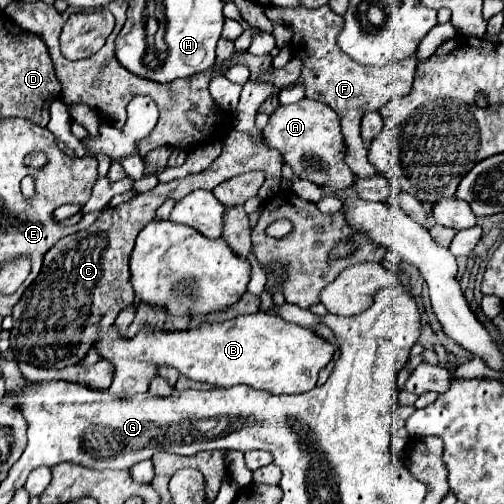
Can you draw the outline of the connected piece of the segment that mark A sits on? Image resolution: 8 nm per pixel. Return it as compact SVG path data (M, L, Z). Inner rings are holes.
M304 98L290 106L278 106L264 128L264 144L282 154L292 168L294 178L310 180L322 188L346 188L354 180L352 170L344 164L344 138L340 134L340 120L336 112L316 100Z

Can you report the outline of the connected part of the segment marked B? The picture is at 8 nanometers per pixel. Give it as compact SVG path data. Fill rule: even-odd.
M266 312L238 316L222 324L202 324L196 330L184 332L150 332L150 328L142 328L132 340L124 340L112 326L102 334L96 350L116 368L112 394L118 398L148 392L148 384L160 364L174 366L194 382L208 382L222 388L246 384L272 394L302 394L316 386L318 372L336 352L314 328L290 324Z

